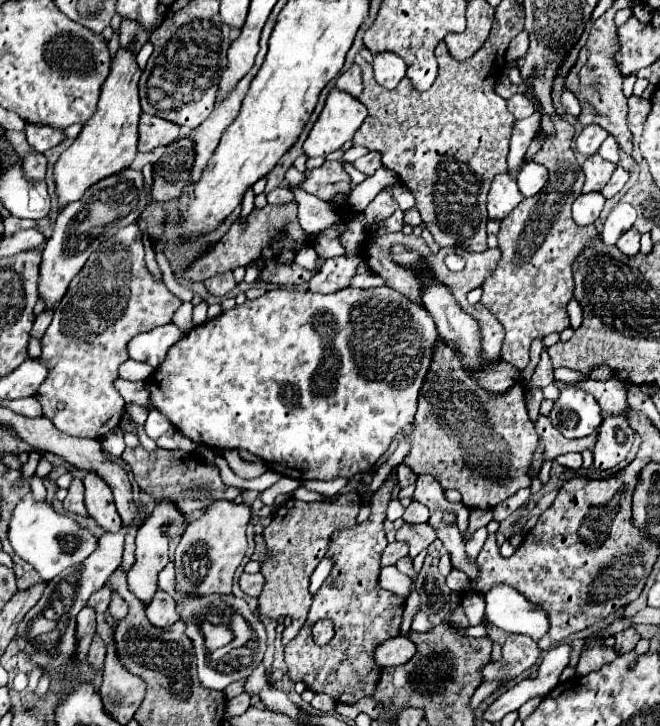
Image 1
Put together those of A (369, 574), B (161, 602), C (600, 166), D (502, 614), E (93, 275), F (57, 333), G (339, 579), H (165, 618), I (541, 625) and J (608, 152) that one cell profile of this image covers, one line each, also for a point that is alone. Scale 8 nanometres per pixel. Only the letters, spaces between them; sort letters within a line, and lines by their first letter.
A G
B H
C
D I
E F
J

